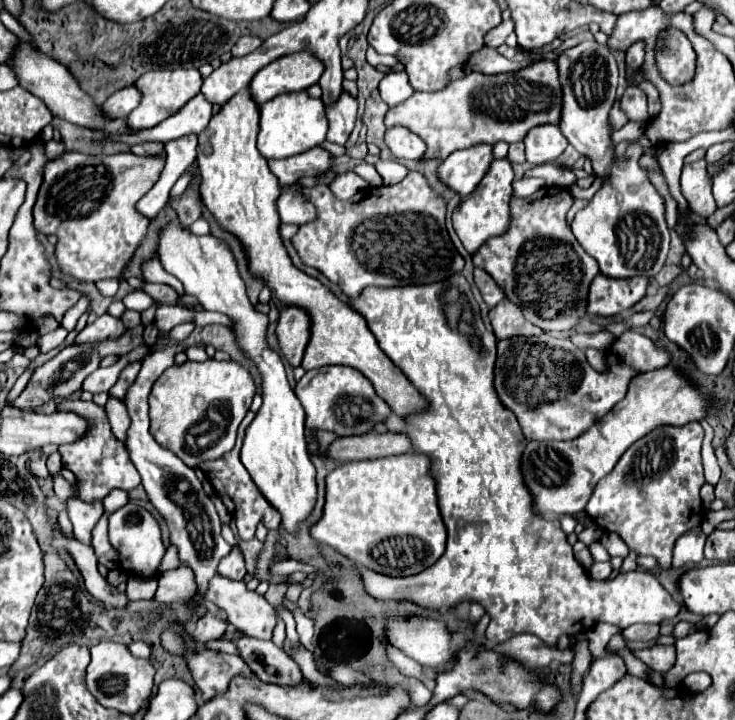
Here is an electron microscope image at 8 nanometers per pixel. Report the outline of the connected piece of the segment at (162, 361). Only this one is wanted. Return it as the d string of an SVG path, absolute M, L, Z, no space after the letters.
M173 345L167 347L165 351L155 351L149 353L143 359L141 371L137 375L137 381L129 387L129 397L125 399L129 417L131 417L131 427L129 427L129 439L125 443L133 465L137 467L141 479L143 479L143 487L145 493L149 497L149 501L153 503L153 507L159 511L159 515L165 519L167 527L169 527L169 543L177 547L179 553L179 561L185 563L193 573L195 573L195 583L197 583L197 593L195 597L187 603L189 609L197 609L197 605L201 605L201 601L207 595L207 587L209 587L209 579L217 573L217 565L219 561L229 555L231 545L223 539L221 535L221 523L219 523L219 515L215 511L213 501L207 497L207 493L203 491L203 485L199 483L195 471L191 467L187 467L183 461L179 461L169 449L161 447L153 435L149 433L149 415L147 415L147 397L149 391L153 387L153 383L157 381L157 377L169 369L173 365L173 357L181 351L187 351L187 347L183 345Z

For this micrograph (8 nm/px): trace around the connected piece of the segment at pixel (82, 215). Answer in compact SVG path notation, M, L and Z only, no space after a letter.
M65 153L45 165L43 185L33 207L33 227L57 235L57 261L65 275L83 281L119 277L133 251L145 237L149 219L137 213L135 203L157 183L165 157L79 155Z

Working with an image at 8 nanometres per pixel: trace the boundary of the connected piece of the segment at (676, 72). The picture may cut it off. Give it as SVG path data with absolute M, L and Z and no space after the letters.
M671 29L671 37L661 41L661 49L657 49L657 63L665 81L673 85L683 85L693 77L695 53L681 31Z

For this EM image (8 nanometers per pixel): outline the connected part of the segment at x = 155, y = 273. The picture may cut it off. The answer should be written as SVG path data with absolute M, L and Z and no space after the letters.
M153 257L153 259L145 261L145 263L141 265L141 271L143 271L143 279L145 279L147 283L165 283L165 285L169 285L169 287L173 287L173 289L177 291L179 299L185 297L185 289L183 289L183 285L181 285L181 281L177 281L173 275L169 275L169 273L163 269L159 257Z

